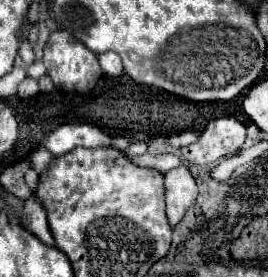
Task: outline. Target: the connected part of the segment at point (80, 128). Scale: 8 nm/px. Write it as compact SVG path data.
M63 123L57 129L53 129L41 145L51 153L51 155L65 155L73 151L75 147L109 147L111 137L103 133L101 129L87 125L87 123Z

